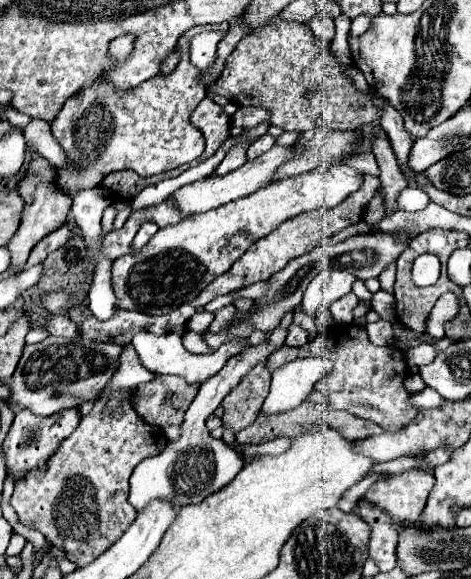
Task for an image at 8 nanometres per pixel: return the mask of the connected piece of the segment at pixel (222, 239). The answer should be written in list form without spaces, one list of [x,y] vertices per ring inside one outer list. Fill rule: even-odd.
[[[350,165],[318,167],[314,171],[274,181],[242,201],[220,205],[206,213],[186,217],[178,225],[158,229],[158,233],[138,251],[112,263],[112,287],[120,309],[148,315],[166,315],[178,305],[196,299],[218,275],[238,261],[252,241],[266,237],[280,223],[304,211],[336,207],[364,183],[364,173]]]

